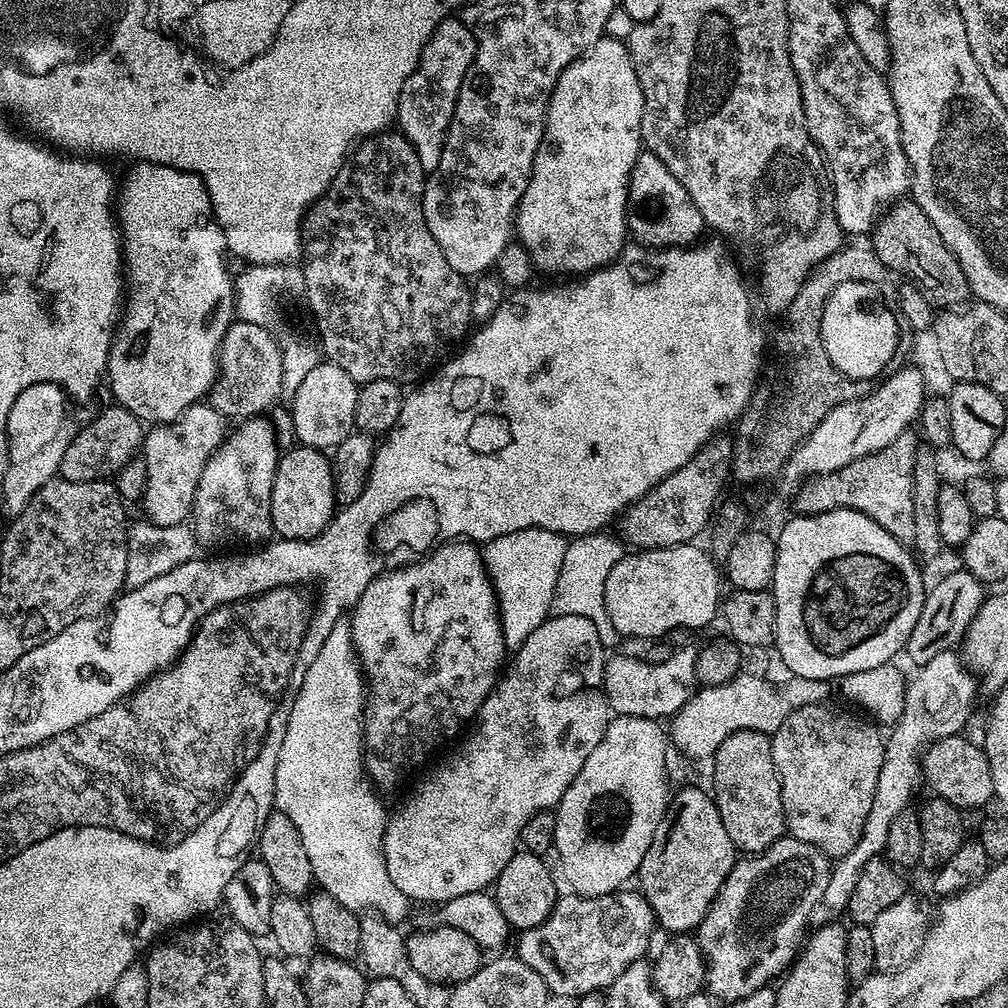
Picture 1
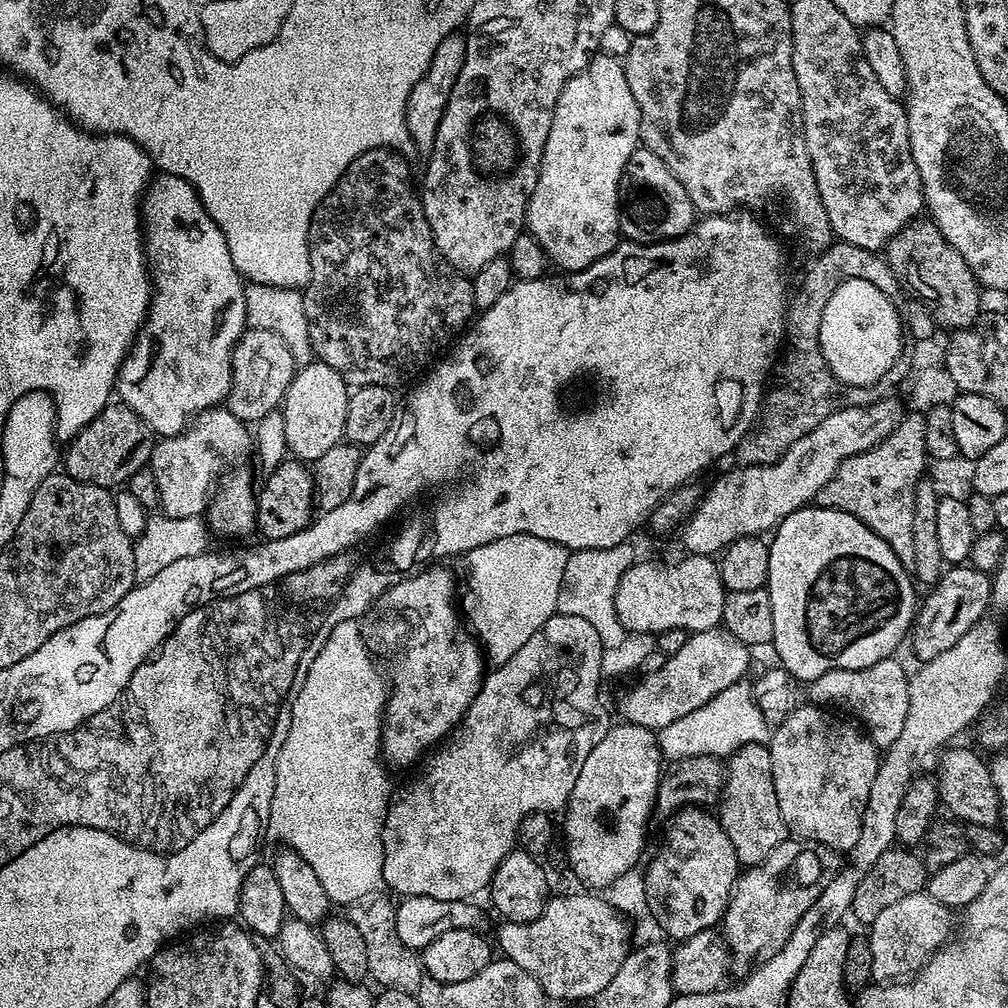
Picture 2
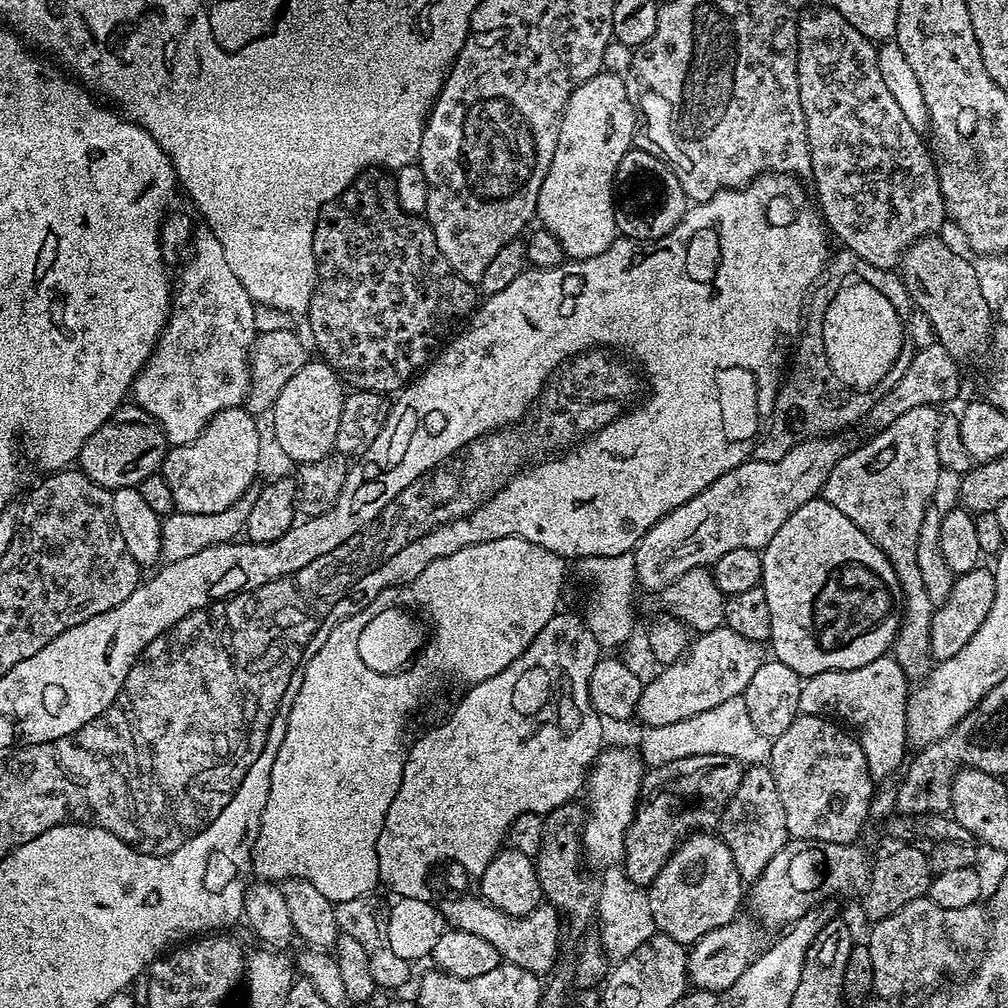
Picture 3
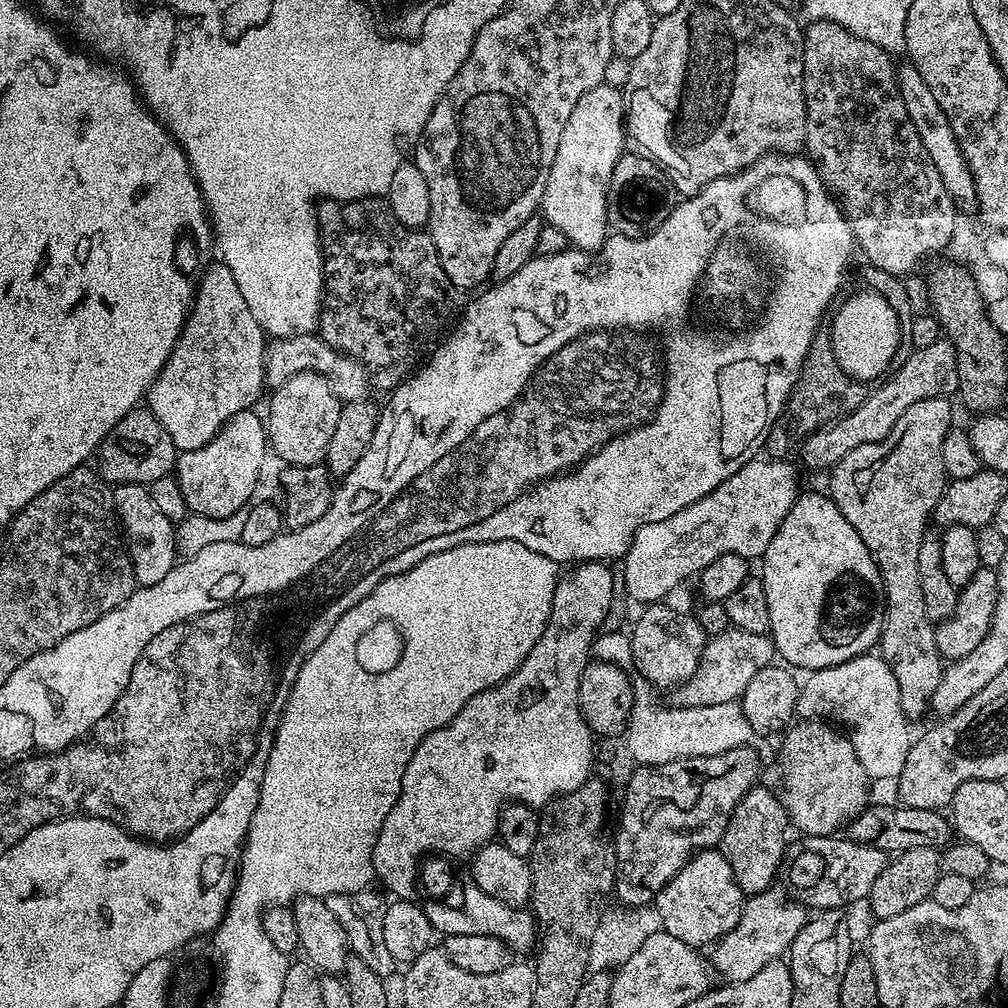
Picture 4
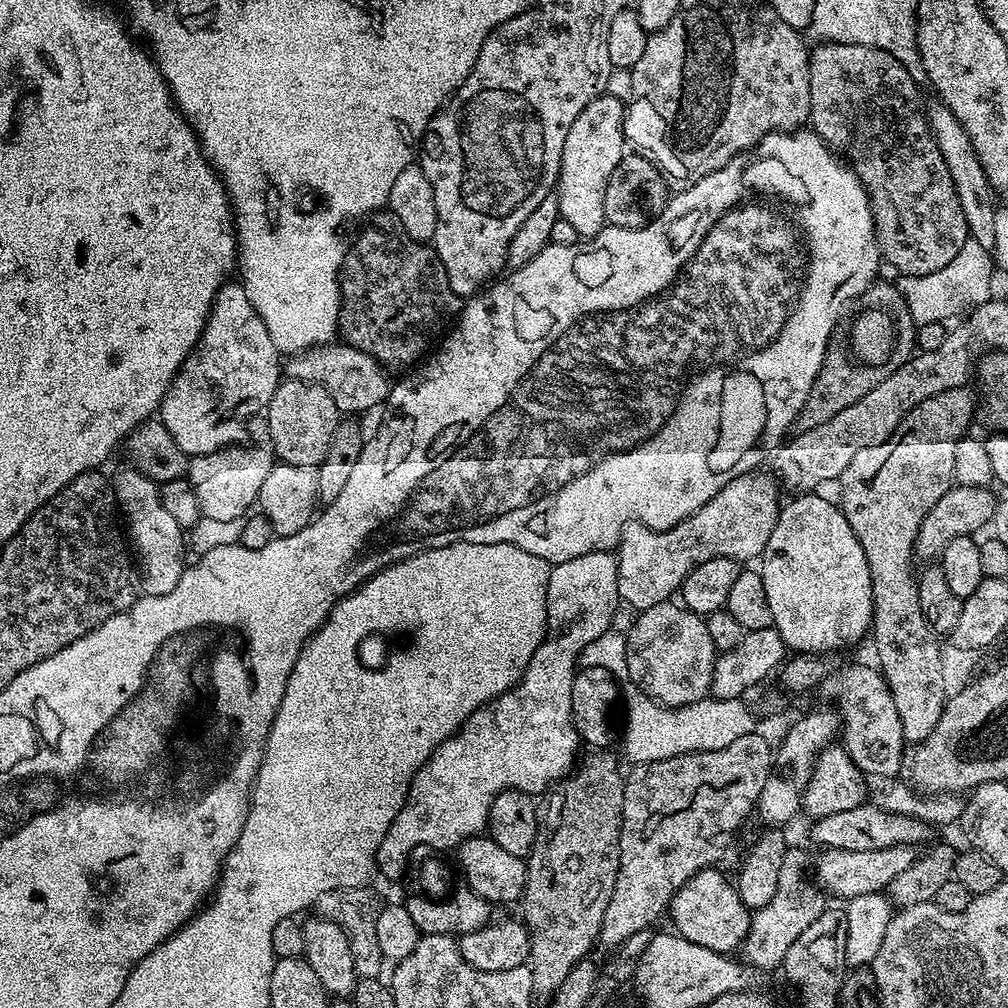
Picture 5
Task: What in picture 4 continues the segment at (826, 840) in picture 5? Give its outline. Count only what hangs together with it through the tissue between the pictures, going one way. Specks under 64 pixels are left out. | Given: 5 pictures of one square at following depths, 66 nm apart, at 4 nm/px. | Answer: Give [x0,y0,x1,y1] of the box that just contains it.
[846,804,954,854]

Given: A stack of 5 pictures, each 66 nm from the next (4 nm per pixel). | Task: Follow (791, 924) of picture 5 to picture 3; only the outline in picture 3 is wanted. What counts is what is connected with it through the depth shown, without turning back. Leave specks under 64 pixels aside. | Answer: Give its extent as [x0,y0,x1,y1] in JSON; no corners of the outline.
[687,914,766,992]

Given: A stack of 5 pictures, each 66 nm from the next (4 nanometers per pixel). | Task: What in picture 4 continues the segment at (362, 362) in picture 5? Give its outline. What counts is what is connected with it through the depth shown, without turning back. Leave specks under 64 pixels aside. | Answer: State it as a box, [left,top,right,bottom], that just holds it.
[266,334,370,404]

